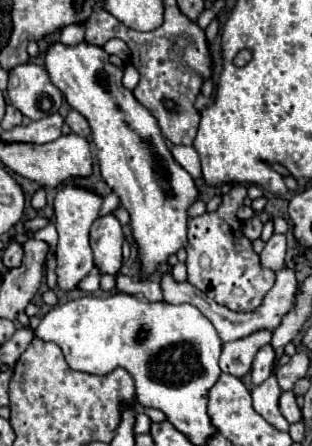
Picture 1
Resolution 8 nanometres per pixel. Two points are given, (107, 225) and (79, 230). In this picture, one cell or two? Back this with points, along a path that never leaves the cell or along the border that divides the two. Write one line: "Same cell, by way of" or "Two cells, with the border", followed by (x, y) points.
Two cells, with the border (94, 267), (93, 253), (90, 247), (90, 229), (93, 225), (93, 222), (95, 222), (95, 220), (100, 216)

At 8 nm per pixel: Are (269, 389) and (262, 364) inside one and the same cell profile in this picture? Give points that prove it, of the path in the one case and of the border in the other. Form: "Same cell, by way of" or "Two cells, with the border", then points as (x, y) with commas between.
Two cells, with the border (255, 385), (262, 384), (265, 380), (267, 380), (267, 378), (271, 375), (271, 372), (273, 371), (274, 367)

